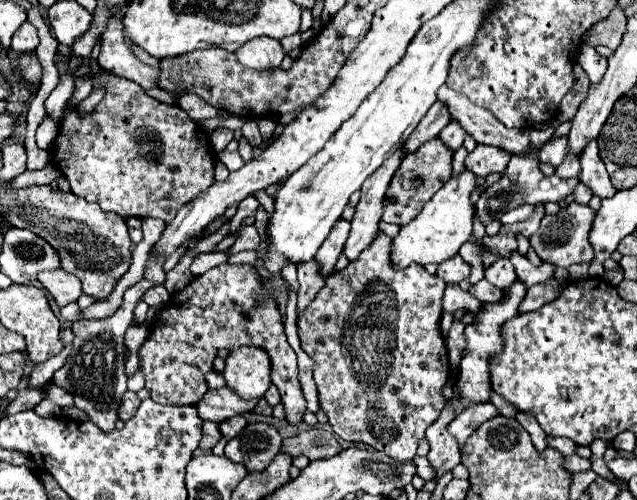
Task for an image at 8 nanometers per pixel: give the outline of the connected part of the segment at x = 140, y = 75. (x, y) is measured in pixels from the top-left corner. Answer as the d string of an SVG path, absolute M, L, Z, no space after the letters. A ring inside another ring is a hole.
M112 18L108 22L106 32L102 34L102 48L98 54L98 64L104 70L110 70L122 78L138 82L144 90L158 88L158 74L160 68L150 68L142 64L138 58L134 58L130 46L126 44L126 38L122 34L122 20Z

